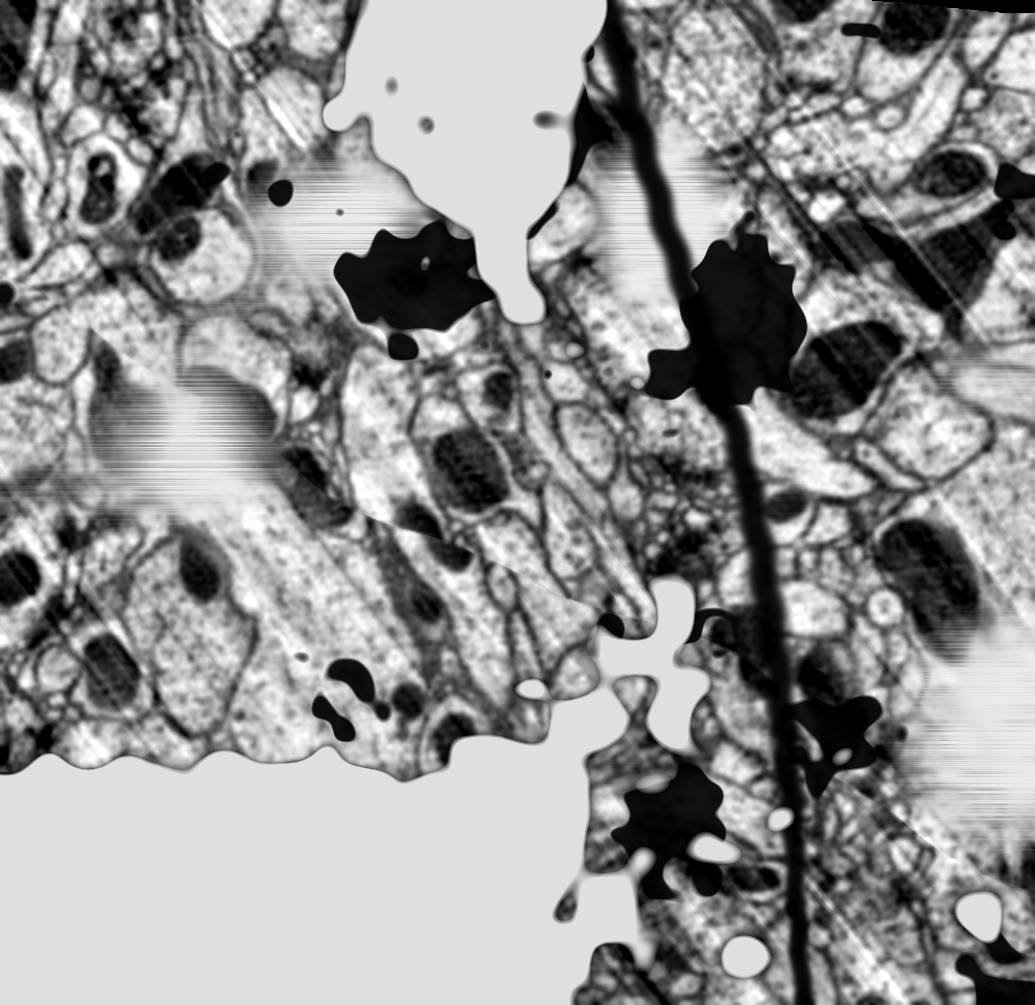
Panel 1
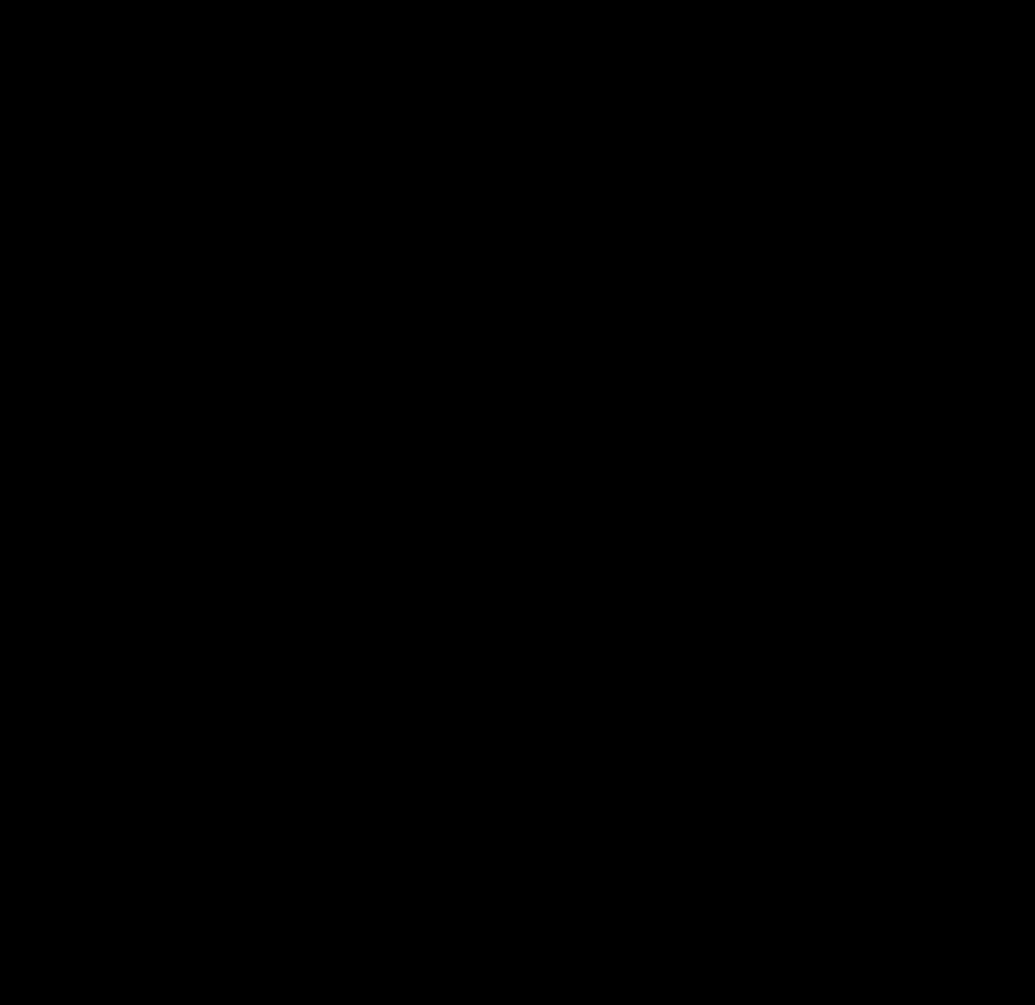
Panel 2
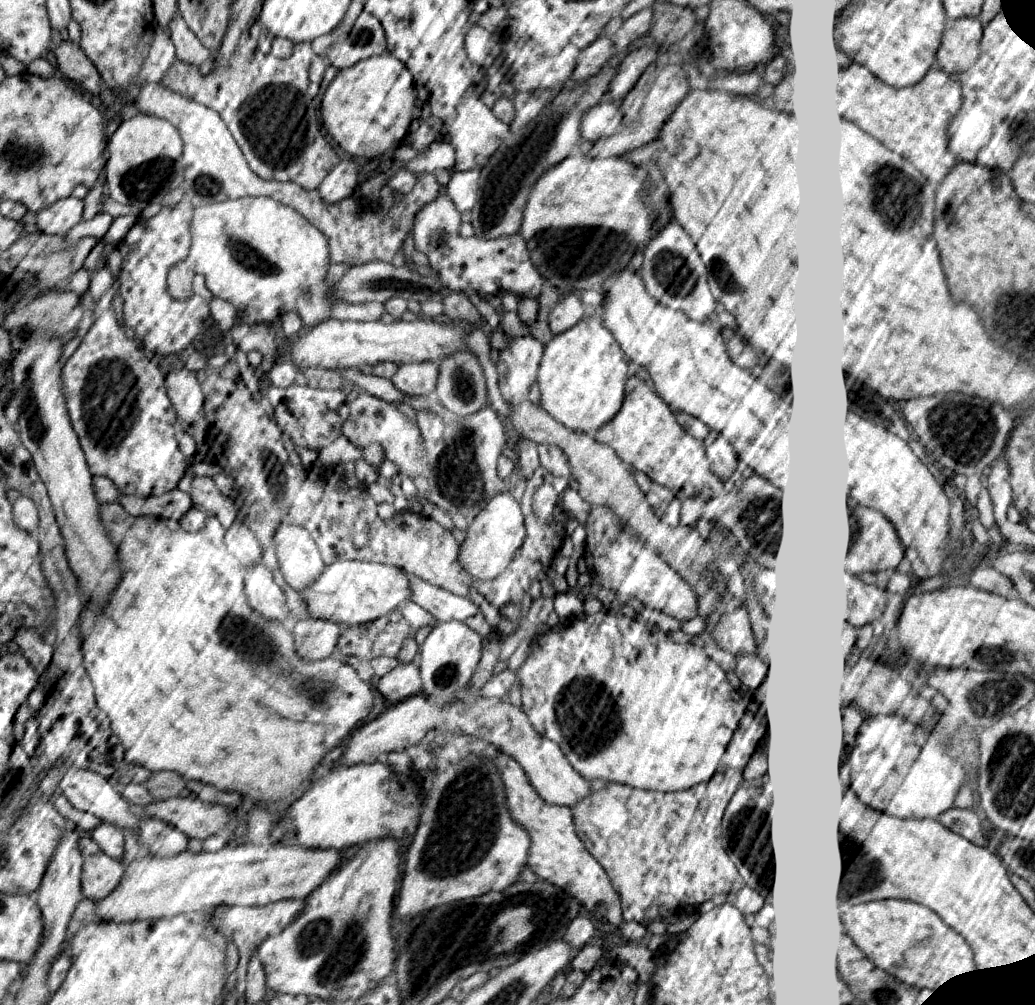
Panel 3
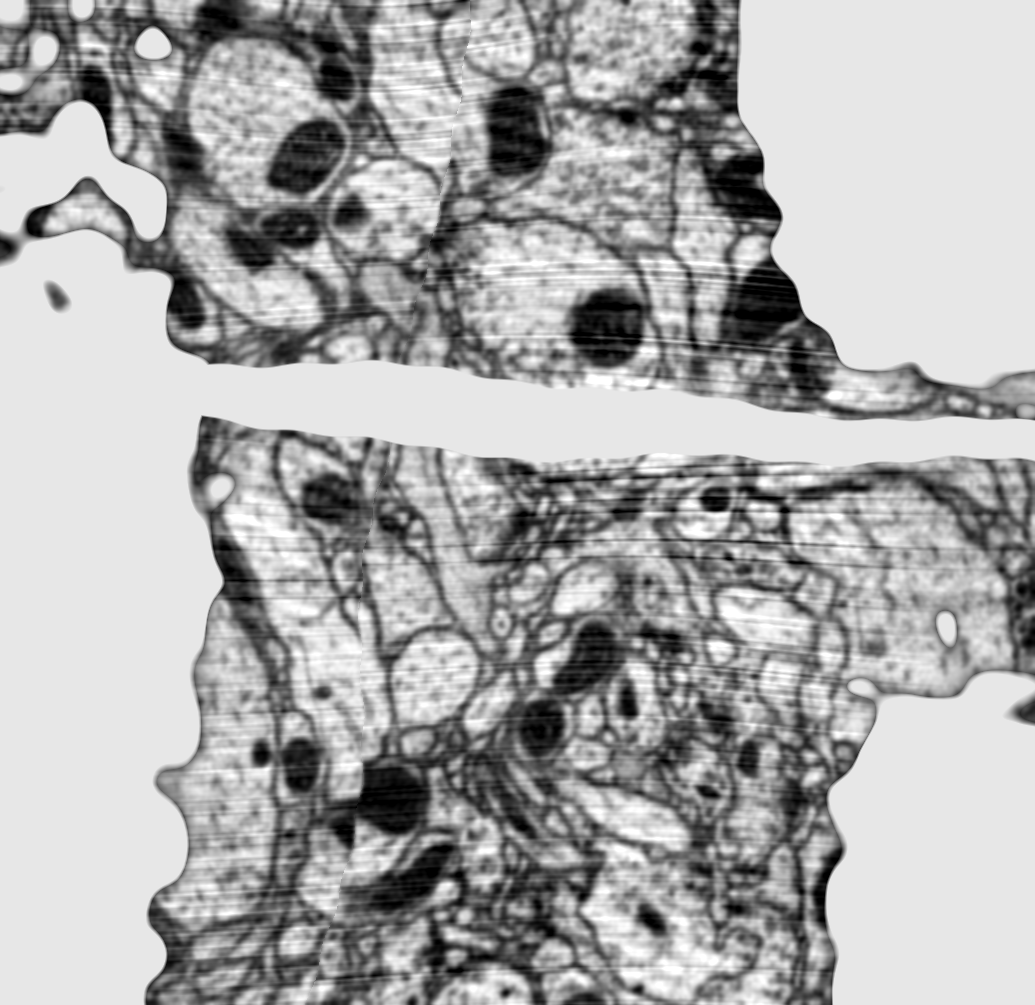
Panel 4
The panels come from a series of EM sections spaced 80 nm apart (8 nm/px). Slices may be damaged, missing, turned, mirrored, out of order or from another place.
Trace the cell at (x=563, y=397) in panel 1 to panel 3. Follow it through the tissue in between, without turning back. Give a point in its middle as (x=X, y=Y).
(x=733, y=633)

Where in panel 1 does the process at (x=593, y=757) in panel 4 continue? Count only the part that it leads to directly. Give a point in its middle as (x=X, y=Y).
(x=729, y=761)

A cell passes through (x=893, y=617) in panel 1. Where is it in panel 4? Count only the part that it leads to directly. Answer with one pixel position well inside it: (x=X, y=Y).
(x=816, y=594)

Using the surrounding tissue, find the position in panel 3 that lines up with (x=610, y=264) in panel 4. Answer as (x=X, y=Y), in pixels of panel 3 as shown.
(x=614, y=771)

